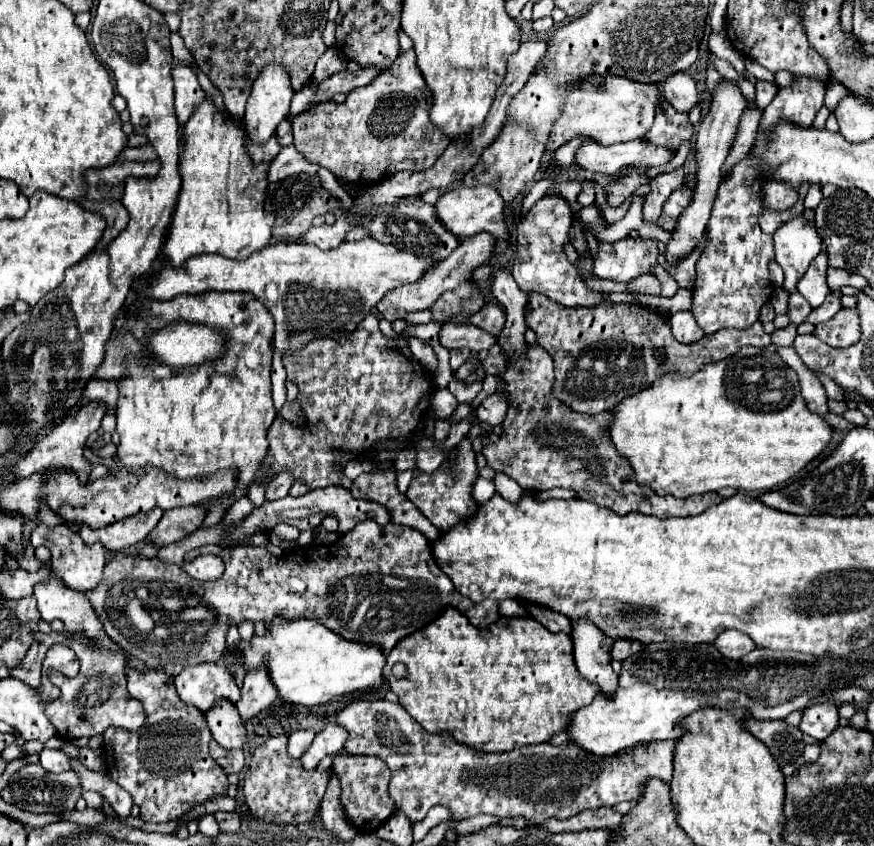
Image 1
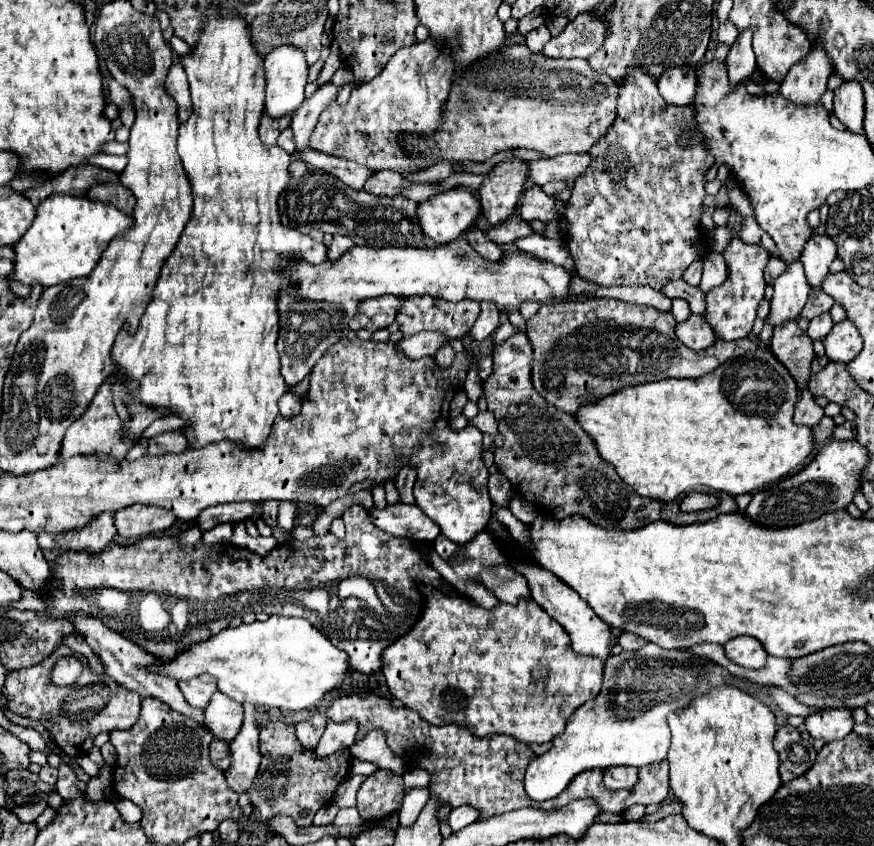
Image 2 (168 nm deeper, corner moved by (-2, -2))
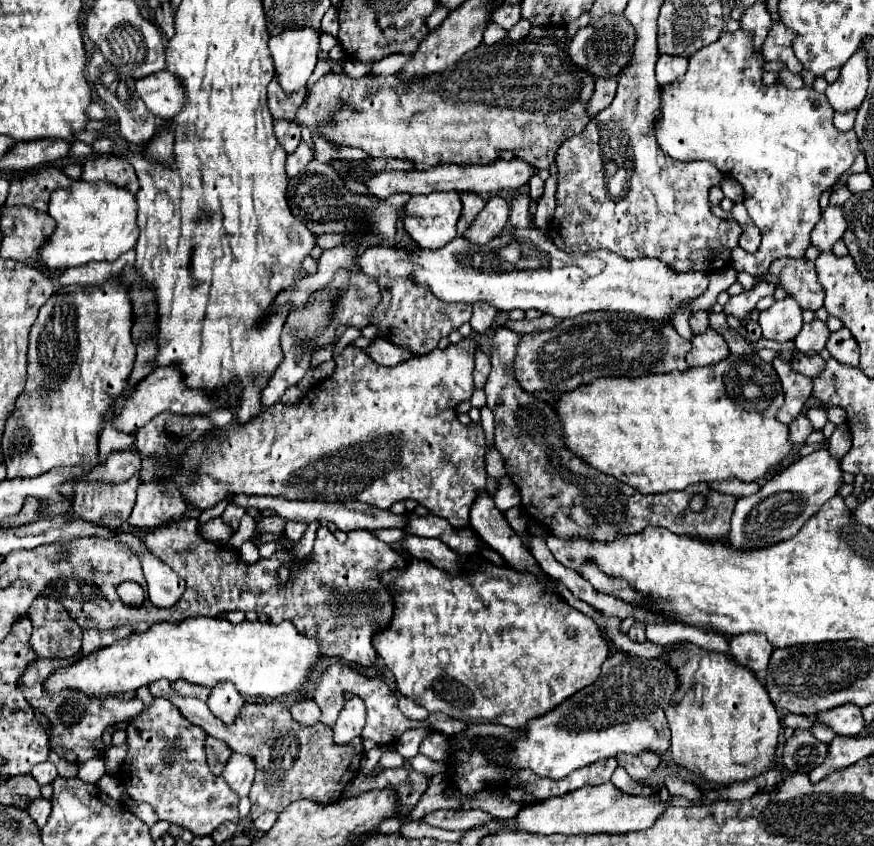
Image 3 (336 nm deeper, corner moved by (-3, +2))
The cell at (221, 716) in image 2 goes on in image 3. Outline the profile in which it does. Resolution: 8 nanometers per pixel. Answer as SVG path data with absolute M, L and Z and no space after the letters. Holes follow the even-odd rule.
M225 682L213 686L209 700L207 700L209 710L225 724L231 724L235 720L243 704L245 704L243 696L233 688L233 684L225 684Z

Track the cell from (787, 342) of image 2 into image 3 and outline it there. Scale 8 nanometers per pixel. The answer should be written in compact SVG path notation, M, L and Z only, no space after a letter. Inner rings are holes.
M775 358L773 368L779 374L781 386L783 386L783 394L785 394L785 404L781 406L781 410L777 412L777 420L783 424L791 424L803 410L807 398L811 396L811 378L795 374L789 368L789 362L783 362L781 358Z

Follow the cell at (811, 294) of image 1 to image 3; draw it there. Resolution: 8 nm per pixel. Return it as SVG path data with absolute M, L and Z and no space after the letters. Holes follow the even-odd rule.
M829 204L821 212L821 220L811 232L811 242L819 246L823 252L831 252L831 246L843 236L845 230L847 230L847 220L843 208Z

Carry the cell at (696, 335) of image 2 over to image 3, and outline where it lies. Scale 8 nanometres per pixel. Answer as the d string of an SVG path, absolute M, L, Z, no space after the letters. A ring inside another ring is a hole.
M709 328L705 334L697 334L691 340L691 352L687 354L689 366L709 366L725 360L729 356L729 346L719 332Z

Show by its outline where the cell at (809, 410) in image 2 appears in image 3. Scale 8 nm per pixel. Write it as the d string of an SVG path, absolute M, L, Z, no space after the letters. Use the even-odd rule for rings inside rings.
M801 414L797 420L793 420L793 424L789 424L789 442L793 446L799 446L799 444L803 444L807 440L807 436L811 432L813 432L813 428L811 428L809 418Z

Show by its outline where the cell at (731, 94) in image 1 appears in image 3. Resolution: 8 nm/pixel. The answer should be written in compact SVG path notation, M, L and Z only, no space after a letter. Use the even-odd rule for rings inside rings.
M763 2L753 4L753 6L745 12L745 16L741 18L741 26L743 26L745 30L751 30L751 32L755 34L755 44L757 44L757 48L763 46L763 40L767 38L767 32L771 30L771 20L769 20L769 18L771 18L771 16L769 16L769 12L767 12L767 8L765 8Z

